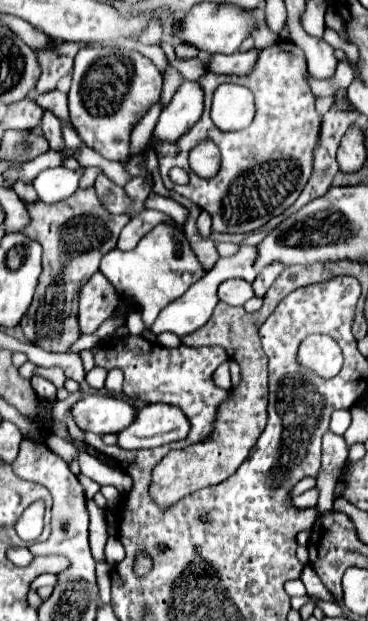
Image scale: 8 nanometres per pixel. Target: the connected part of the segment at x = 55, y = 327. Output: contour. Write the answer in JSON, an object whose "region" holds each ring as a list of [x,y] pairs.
{"region":[[[79,188],[71,198],[67,198],[61,204],[45,204],[41,200],[29,204],[23,202],[31,222],[21,230],[21,234],[25,232],[25,236],[29,236],[31,240],[37,240],[43,246],[43,272],[39,278],[39,286],[35,290],[33,302],[27,310],[27,314],[21,320],[21,328],[27,336],[27,340],[43,350],[49,352],[67,352],[71,348],[73,342],[79,340],[81,330],[79,330],[79,322],[77,322],[77,298],[79,298],[79,290],[83,288],[83,284],[99,270],[99,262],[101,258],[113,250],[117,246],[117,238],[121,228],[129,222],[127,216],[113,216],[109,214],[105,208],[101,208],[95,188]]]}

